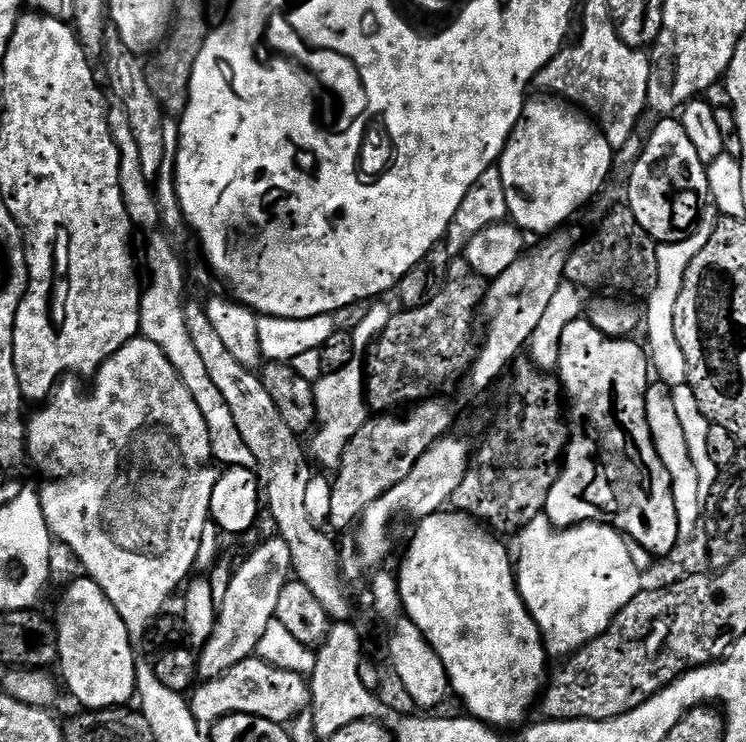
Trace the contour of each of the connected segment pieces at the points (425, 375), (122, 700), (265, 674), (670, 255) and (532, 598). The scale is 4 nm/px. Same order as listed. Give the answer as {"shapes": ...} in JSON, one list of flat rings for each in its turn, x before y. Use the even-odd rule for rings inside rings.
{"shapes":[[[451,271,444,288,438,297,426,306,397,311,390,318,386,330,376,337,366,359,366,399,369,409,376,414,392,414,397,410,407,409,413,404,427,400,435,388,456,380,472,367,474,357,479,352,477,341,474,342,474,306,472,298,464,292,468,282,464,275]],[[86,574,76,580,60,596,54,615,58,634,58,669,62,684,84,710,122,708,133,703,136,696,138,657,132,647,132,635,122,622,122,614,114,610,110,598]],[[249,658,226,670,226,674,201,683,191,693,190,703,194,718,201,726,217,724,230,714,250,714,275,724,287,725,288,720,294,719,299,712,309,711,310,684,299,672,282,670,259,658]],[[714,204,701,207,700,218,697,226,693,228,691,236,682,242,659,245,658,256,658,286,651,296,647,297,647,306,644,306,644,331,648,334,647,349,650,353,650,362,659,381,667,384,684,382,688,379,686,356,682,353,682,346,678,343,674,327,674,313,678,306,678,294,682,294,682,282,686,278,686,270,690,262,698,254,698,250,710,242,710,234,714,234,720,213]],[[543,514,534,518,518,533,518,540,520,557,517,555,514,560,516,585,524,599,526,610,530,610,540,633,544,635,544,646,552,658,572,656,591,640,601,636,622,610,622,606,629,604,641,592,640,568,654,560,652,553,646,549,639,546,631,548,629,541,609,524,579,524,573,528,555,528]]]}

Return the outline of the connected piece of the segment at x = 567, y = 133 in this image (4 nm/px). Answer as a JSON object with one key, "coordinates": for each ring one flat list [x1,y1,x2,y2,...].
{"coordinates":[[536,94,536,97,525,99,524,109,518,118,518,122,514,126,514,130,510,134,510,138,504,147,504,153,500,155,498,167,502,174,502,186,506,186,506,206,511,223,525,233,544,232,540,234,551,234,557,230,563,229,564,224,587,200,592,200,600,192,600,187,612,176,612,162,614,159,614,149,610,146,610,142,600,131,599,127,577,105,568,103,567,100,561,100,560,97,551,94]]}

